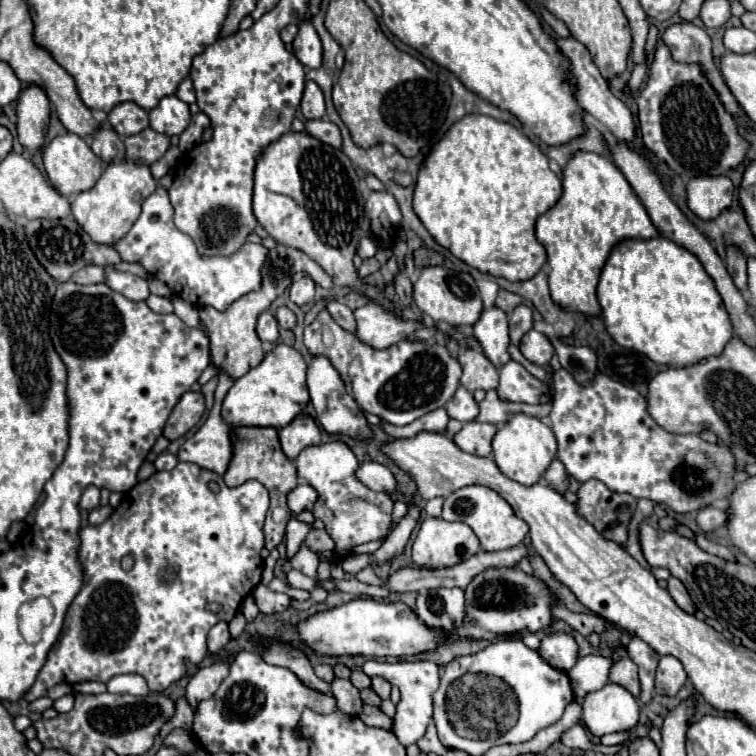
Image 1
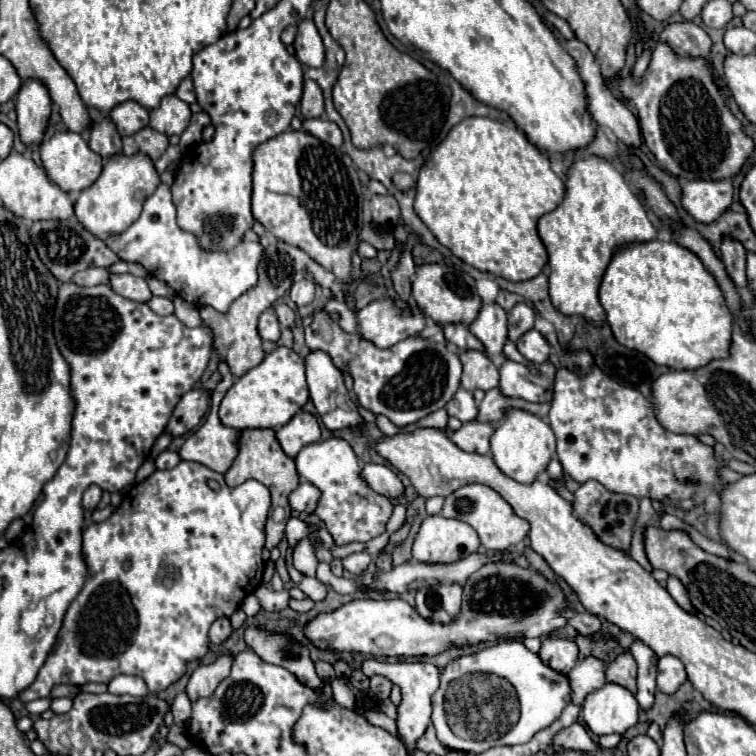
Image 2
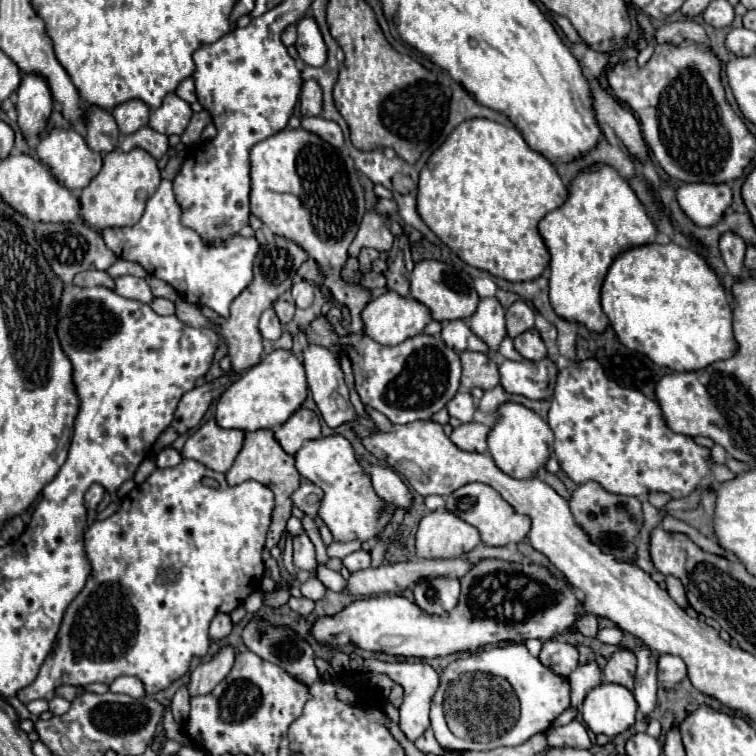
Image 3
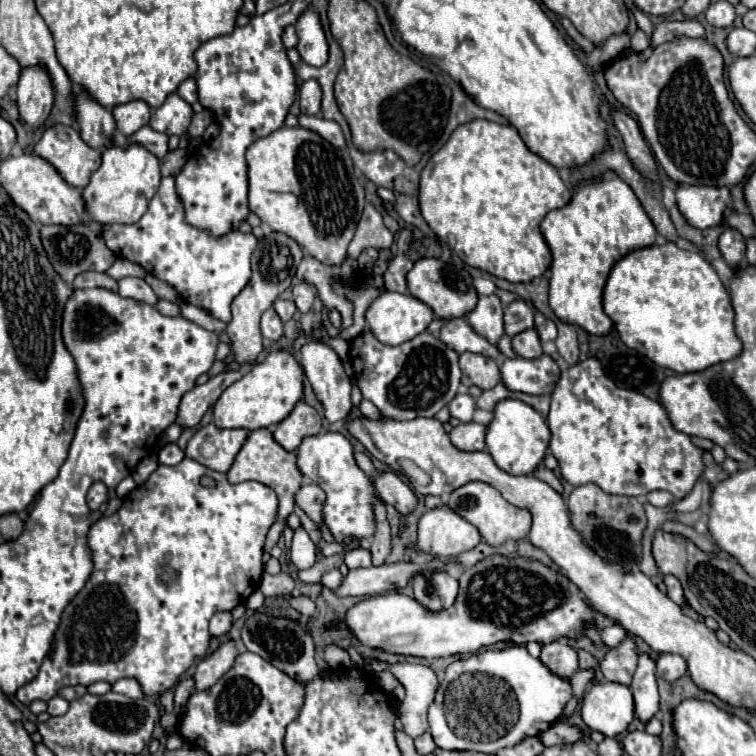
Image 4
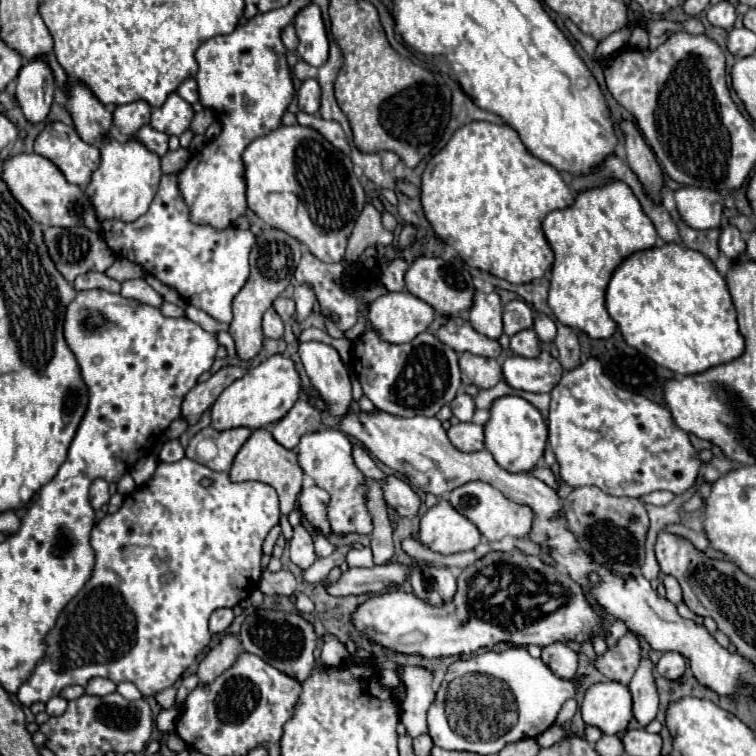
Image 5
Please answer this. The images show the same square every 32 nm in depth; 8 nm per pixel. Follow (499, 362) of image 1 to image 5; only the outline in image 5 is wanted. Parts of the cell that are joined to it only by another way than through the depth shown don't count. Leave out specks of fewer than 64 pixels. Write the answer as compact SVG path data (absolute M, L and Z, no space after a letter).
M476 292L474 306L468 312L468 322L476 332L488 336L490 340L498 340L502 334L502 302L498 294L482 294Z

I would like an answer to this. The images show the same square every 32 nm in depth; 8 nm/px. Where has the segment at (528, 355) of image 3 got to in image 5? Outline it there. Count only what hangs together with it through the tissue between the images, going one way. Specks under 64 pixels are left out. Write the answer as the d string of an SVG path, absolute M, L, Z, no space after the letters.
M532 328L514 334L510 338L510 348L514 354L524 356L524 358L536 358L540 354L540 342L538 342L538 336Z

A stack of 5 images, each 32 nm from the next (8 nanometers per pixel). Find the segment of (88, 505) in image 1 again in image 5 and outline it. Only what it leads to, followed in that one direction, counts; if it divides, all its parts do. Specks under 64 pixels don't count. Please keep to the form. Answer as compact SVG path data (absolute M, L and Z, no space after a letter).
M94 480L90 486L90 506L94 510L100 510L102 504L106 504L110 500L110 492L108 492L108 484L104 480Z

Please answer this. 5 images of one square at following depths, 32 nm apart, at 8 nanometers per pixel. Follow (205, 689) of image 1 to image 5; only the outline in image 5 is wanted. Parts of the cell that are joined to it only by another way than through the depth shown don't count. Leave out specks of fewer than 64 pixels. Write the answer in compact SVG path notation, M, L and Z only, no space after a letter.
M226 636L216 648L212 648L206 658L198 664L196 676L198 676L198 686L208 686L216 676L226 672L234 660L238 658L240 648L238 648L238 638L236 636Z

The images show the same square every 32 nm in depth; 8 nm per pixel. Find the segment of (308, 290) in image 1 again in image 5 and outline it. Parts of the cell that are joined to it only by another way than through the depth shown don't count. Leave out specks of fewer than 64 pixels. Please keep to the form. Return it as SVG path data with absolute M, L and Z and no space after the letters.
M298 284L294 288L294 302L296 302L296 314L298 314L298 320L304 320L312 306L314 306L314 300L316 300L316 294L312 290L312 286L308 284Z

